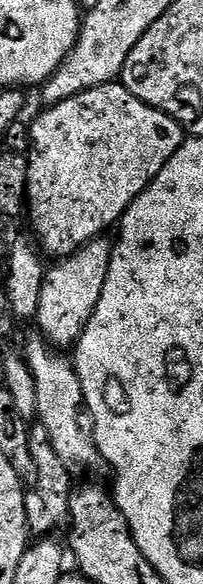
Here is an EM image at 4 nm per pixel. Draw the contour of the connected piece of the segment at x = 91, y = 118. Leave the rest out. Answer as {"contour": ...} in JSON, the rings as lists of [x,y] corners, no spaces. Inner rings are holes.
{"contour":[[[120,83],[92,87],[43,110],[35,121],[29,122],[28,217],[34,220],[32,233],[43,254],[61,259],[121,222],[132,202],[164,171],[164,163],[176,155],[184,140],[184,130],[176,119],[136,99]]]}

